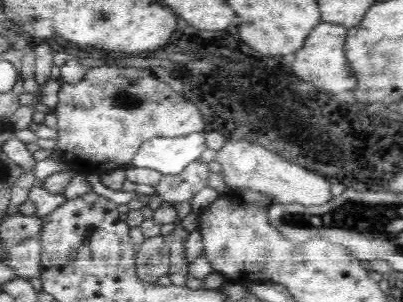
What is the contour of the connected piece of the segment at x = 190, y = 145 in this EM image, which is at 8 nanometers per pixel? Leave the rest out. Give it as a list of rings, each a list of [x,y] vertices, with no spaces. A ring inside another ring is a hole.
[[[203,133],[171,136],[153,135],[139,145],[139,148],[131,157],[130,162],[133,166],[152,168],[163,174],[177,174],[190,162],[197,160],[205,148],[205,138],[203,137]]]

